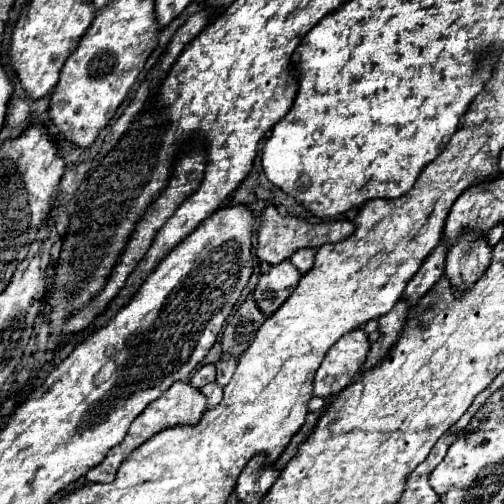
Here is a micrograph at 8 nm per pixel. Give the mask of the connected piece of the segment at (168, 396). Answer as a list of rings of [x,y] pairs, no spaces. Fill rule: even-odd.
[[[176,382],[174,386],[170,386],[158,400],[154,400],[154,402],[132,422],[126,438],[106,454],[106,458],[102,460],[102,464],[98,464],[96,468],[92,468],[92,470],[86,474],[86,480],[88,480],[88,482],[102,482],[102,484],[104,484],[104,482],[112,482],[112,480],[116,478],[116,472],[118,472],[120,464],[122,464],[122,462],[126,460],[126,456],[128,456],[130,452],[134,452],[140,444],[144,444],[148,438],[152,438],[154,434],[158,434],[158,432],[164,430],[164,428],[172,428],[172,426],[180,426],[180,424],[194,426],[194,424],[202,418],[204,410],[206,410],[204,394],[202,394],[200,390],[196,390],[196,388],[192,388],[188,382]]]

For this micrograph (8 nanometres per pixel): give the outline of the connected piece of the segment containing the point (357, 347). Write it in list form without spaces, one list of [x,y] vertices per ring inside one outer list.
[[[352,330],[342,336],[326,354],[322,366],[316,372],[314,396],[332,398],[342,392],[352,378],[360,372],[370,350],[370,340],[364,330]]]

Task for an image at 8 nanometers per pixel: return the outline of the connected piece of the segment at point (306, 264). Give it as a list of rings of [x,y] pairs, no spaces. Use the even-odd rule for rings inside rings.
[[[304,248],[304,250],[296,252],[296,254],[290,258],[290,262],[292,262],[302,274],[306,274],[306,272],[314,266],[314,256],[316,256],[316,250]]]

